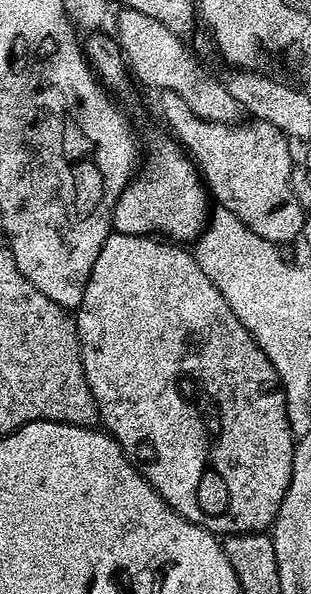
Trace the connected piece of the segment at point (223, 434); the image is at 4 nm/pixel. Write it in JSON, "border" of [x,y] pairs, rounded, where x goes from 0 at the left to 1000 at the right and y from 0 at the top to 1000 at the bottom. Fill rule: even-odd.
{"border":[[[363,391],[328,411],[328,424],[305,429],[289,471],[270,480],[264,512],[238,524],[238,540],[277,646],[309,675],[309,694],[331,722],[373,739],[399,766],[424,776],[424,786],[498,822],[508,835],[521,835],[521,842],[534,842],[534,848],[547,848],[547,855],[559,855],[559,862],[572,862],[598,875],[656,886],[698,902],[859,894],[887,875],[887,864],[932,815],[945,749],[913,650],[881,613],[868,613],[855,593],[842,593],[842,586],[807,559],[772,544],[765,532],[740,525],[740,512],[727,512],[714,492],[688,485],[675,465],[650,458],[614,419],[579,411],[531,411],[489,397]]]}

